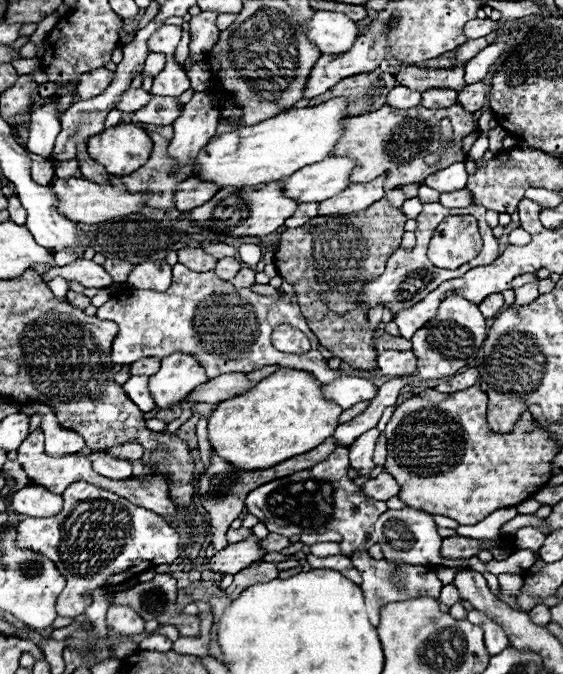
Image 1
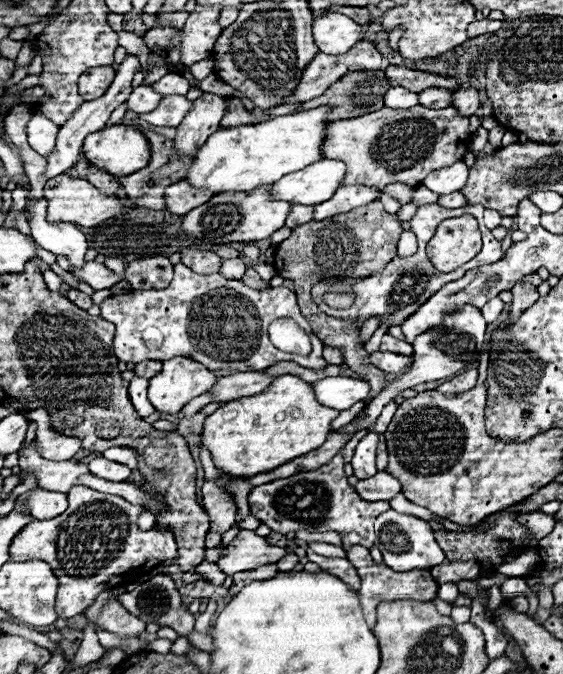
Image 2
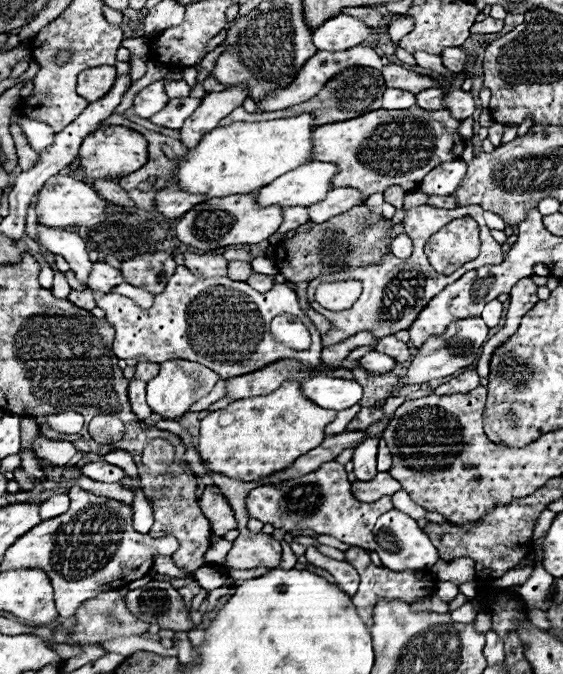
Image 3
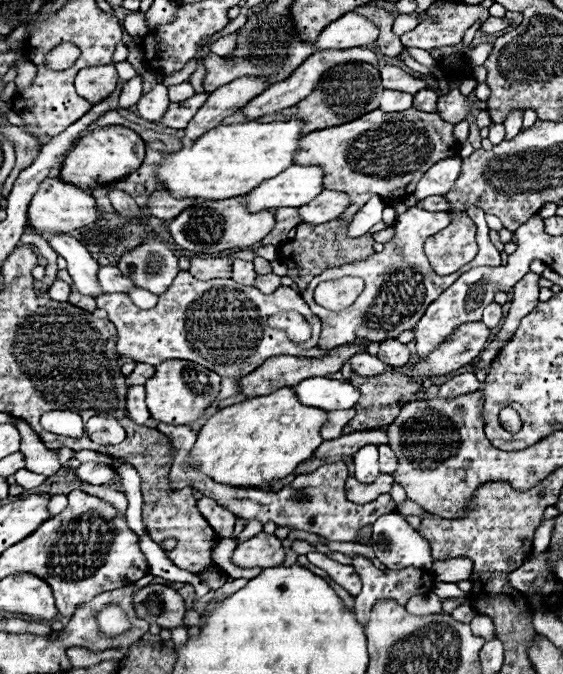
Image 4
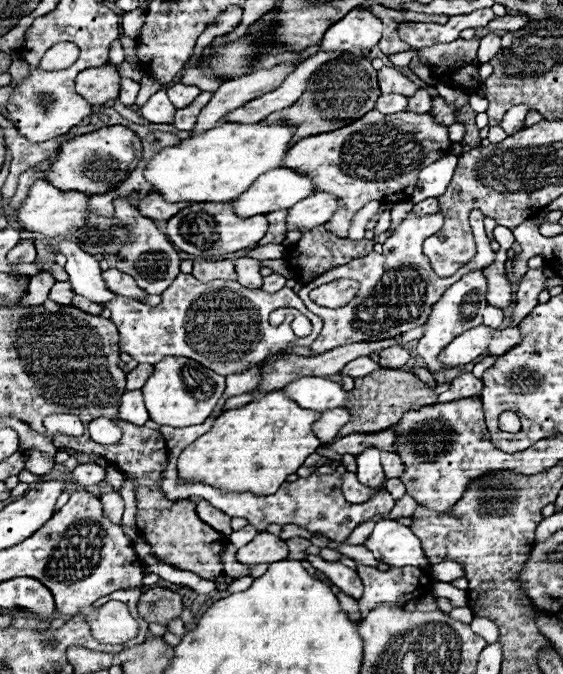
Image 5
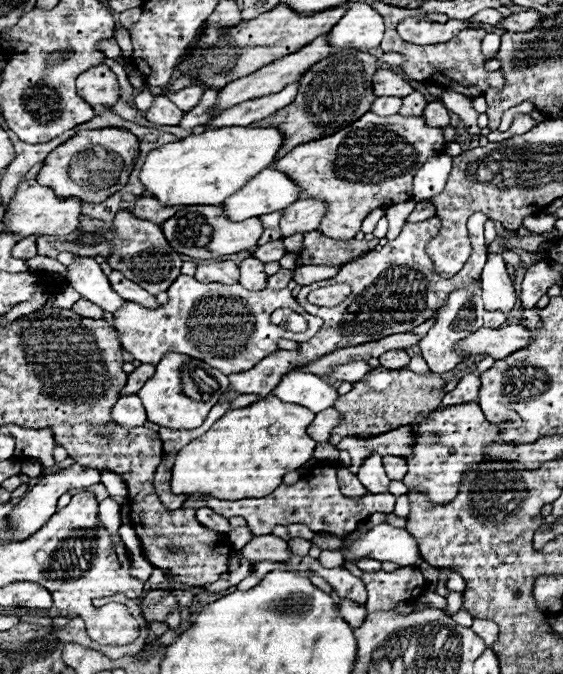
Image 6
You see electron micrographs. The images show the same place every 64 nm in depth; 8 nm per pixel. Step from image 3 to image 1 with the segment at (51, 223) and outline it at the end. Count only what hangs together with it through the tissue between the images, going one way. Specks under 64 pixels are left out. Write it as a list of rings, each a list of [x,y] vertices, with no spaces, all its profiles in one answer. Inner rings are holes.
[[[52,178],[50,182],[52,192],[58,196],[58,204],[56,206],[60,210],[60,214],[64,214],[68,220],[72,222],[82,222],[82,224],[96,224],[96,222],[108,222],[108,218],[118,218],[124,214],[132,214],[136,210],[140,210],[142,206],[146,206],[146,198],[148,194],[132,194],[132,192],[120,192],[118,186],[108,184],[108,186],[100,186],[94,182],[88,182],[84,178]]]

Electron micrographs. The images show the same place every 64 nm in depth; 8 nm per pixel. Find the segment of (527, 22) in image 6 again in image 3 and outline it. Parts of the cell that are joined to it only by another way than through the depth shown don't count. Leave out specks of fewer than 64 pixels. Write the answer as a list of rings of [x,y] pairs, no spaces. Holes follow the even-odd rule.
[[[486,18],[486,20],[482,20],[482,22],[478,22],[478,24],[474,24],[472,26],[472,34],[494,34],[494,32],[500,32],[502,30],[502,26],[504,26],[504,22],[502,20],[496,20],[496,18]]]

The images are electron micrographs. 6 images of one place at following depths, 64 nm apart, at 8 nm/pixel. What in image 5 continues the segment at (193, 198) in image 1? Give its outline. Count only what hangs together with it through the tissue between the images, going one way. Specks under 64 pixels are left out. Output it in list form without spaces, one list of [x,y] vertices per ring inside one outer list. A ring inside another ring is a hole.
[[[148,194],[146,198],[142,198],[138,202],[138,212],[146,218],[152,218],[156,222],[164,222],[168,218],[172,218],[174,214],[178,214],[184,206],[188,206],[186,202],[176,202],[176,204],[170,204],[170,202],[164,202],[160,198],[160,194]]]

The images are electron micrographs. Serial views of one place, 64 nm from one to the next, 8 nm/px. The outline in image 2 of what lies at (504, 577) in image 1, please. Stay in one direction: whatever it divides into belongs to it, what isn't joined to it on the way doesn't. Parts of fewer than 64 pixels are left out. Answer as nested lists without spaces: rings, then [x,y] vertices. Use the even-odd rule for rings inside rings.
[[[522,577],[510,578],[500,587],[501,593],[504,599],[511,599],[516,596],[525,595],[530,600],[530,608],[528,608],[528,616],[534,616],[536,610],[538,610],[538,600],[536,600],[535,593],[527,587],[526,581]]]

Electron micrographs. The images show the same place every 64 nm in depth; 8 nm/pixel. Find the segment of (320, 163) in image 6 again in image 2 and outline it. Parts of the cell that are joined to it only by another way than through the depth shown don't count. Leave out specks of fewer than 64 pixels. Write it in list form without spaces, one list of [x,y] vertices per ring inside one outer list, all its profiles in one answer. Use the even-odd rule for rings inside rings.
[[[412,106],[408,110],[382,108],[358,118],[328,124],[324,130],[322,158],[342,160],[346,164],[342,184],[372,186],[380,190],[386,184],[402,182],[416,188],[432,170],[462,160],[470,146],[470,138],[468,118],[458,116],[452,106],[442,110],[424,106]]]

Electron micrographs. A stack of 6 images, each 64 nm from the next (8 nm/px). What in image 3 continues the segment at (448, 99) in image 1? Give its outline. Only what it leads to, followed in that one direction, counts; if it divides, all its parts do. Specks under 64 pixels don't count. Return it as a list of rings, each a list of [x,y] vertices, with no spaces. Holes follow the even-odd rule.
[[[428,88],[416,94],[416,106],[424,110],[440,110],[442,108],[442,96],[444,92],[440,88]]]

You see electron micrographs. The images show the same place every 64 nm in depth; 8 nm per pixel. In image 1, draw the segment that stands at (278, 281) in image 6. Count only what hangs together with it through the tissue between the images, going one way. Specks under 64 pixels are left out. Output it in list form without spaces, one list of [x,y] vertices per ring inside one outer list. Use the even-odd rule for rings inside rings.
[[[246,266],[246,268],[242,268],[242,270],[240,270],[240,274],[238,274],[236,278],[232,278],[230,282],[232,282],[234,286],[240,286],[240,288],[252,288],[252,286],[256,284],[254,274],[256,274],[256,272],[254,272],[252,268],[248,268],[248,266]]]

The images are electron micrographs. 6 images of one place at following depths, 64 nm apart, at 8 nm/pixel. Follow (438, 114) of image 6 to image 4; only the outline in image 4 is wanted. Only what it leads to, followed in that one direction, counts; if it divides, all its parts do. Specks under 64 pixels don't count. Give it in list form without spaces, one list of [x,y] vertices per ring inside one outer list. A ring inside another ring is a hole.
[[[456,82],[452,84],[452,90],[450,94],[446,96],[440,96],[438,98],[438,108],[436,112],[440,114],[440,118],[444,118],[446,122],[452,122],[452,124],[458,124],[460,120],[464,120],[470,112],[470,102],[466,96],[462,96],[456,88]]]

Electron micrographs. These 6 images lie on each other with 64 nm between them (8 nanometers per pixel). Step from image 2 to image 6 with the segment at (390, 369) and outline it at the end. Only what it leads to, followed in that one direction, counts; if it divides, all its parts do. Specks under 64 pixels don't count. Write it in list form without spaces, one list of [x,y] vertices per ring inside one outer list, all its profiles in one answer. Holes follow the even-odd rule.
[[[350,362],[350,364],[336,366],[336,370],[332,370],[326,378],[340,380],[340,382],[358,382],[364,378],[366,372],[370,372],[368,362]]]

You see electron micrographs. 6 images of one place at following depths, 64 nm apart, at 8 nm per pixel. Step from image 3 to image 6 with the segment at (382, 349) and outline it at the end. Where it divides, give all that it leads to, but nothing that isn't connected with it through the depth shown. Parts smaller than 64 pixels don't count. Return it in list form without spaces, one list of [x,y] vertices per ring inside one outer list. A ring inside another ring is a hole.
[[[388,350],[378,360],[380,360],[380,366],[384,366],[388,370],[398,370],[398,368],[406,368],[408,366],[410,356],[408,356],[406,350]]]

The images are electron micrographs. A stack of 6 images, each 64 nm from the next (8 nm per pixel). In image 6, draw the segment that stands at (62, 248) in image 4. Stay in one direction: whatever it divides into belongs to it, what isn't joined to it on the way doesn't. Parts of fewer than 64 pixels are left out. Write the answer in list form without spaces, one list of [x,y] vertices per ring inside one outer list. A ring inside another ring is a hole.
[[[80,258],[78,262],[70,264],[68,266],[68,284],[72,288],[76,288],[86,300],[100,306],[104,312],[114,314],[124,304],[124,298],[120,298],[108,286],[108,278],[102,274],[102,270],[94,262],[94,258]]]

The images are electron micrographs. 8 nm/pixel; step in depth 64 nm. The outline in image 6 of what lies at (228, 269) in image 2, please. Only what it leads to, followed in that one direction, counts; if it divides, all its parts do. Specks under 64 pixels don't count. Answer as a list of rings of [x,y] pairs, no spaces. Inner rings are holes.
[[[246,258],[240,262],[240,284],[248,290],[264,290],[268,276],[264,264],[256,258]]]

